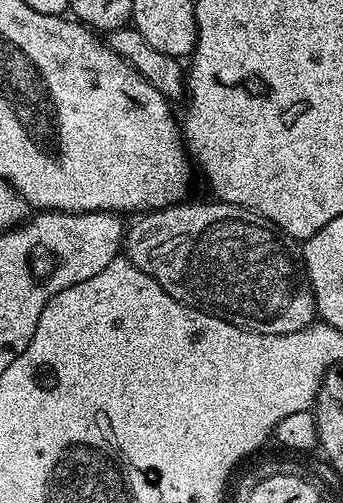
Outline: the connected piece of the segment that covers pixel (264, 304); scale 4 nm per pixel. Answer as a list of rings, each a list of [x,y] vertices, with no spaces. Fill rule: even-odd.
[[[180,203],[169,205],[166,209],[153,209],[136,216],[135,222],[128,224],[125,229],[125,256],[145,275],[149,275],[173,299],[177,299],[183,305],[188,305],[194,309],[201,310],[202,313],[213,315],[222,321],[233,323],[242,329],[248,329],[250,333],[272,333],[273,335],[285,335],[293,331],[301,331],[316,320],[315,300],[311,285],[307,281],[307,274],[303,271],[303,262],[292,238],[288,237],[282,229],[278,229],[269,219],[265,219],[259,213],[251,209],[243,209],[240,205],[225,205],[214,203],[215,205],[187,205]]]

